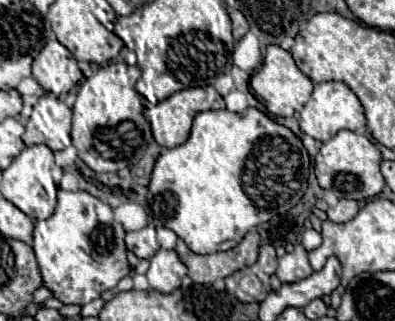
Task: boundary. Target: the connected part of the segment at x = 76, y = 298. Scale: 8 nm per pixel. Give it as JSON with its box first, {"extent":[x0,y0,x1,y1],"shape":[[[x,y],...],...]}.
{"extent":[32,191,130,305],"shape":[[[57,191],[56,211],[50,219],[36,223],[32,249],[44,287],[64,305],[86,305],[130,273],[122,225],[114,221],[106,203],[86,191]]]}

